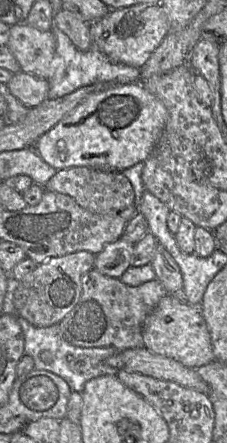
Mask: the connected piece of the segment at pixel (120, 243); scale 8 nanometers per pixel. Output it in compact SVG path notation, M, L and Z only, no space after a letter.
M123 238L107 244L95 256L93 268L103 275L119 279L130 266L134 245Z

